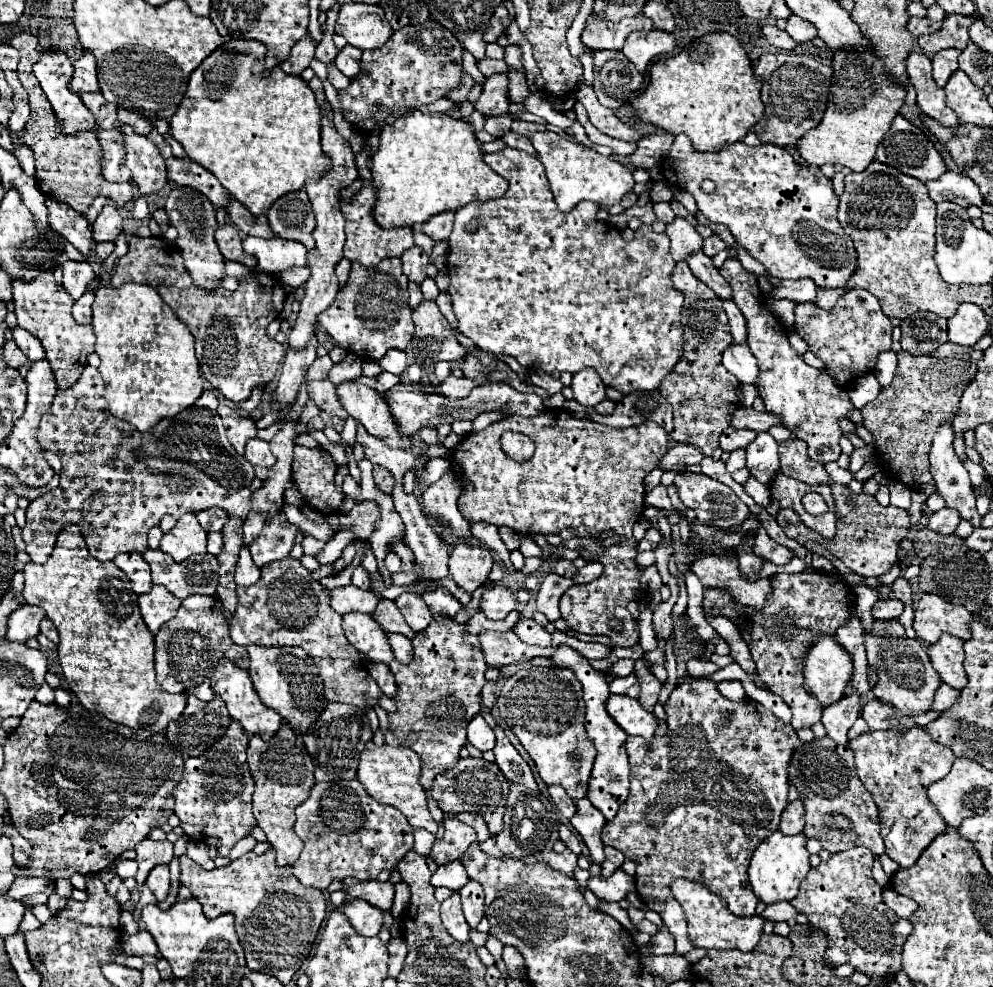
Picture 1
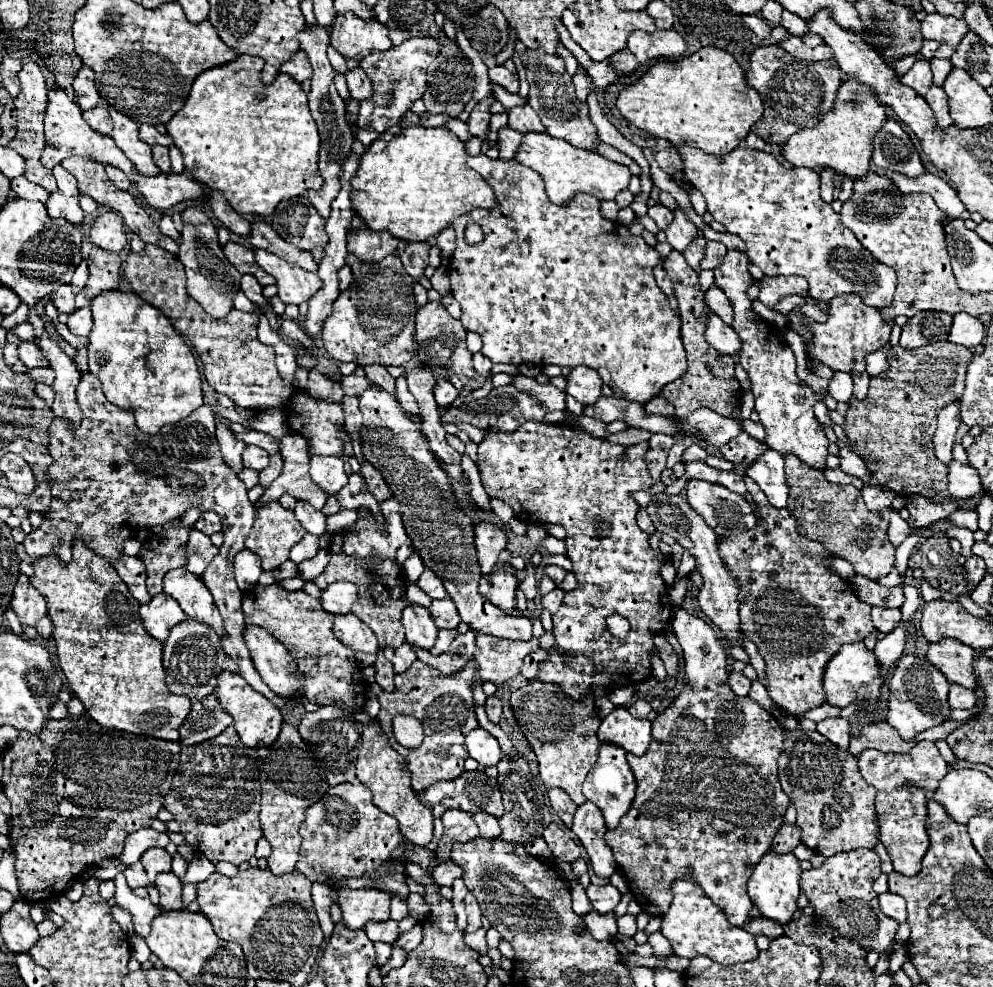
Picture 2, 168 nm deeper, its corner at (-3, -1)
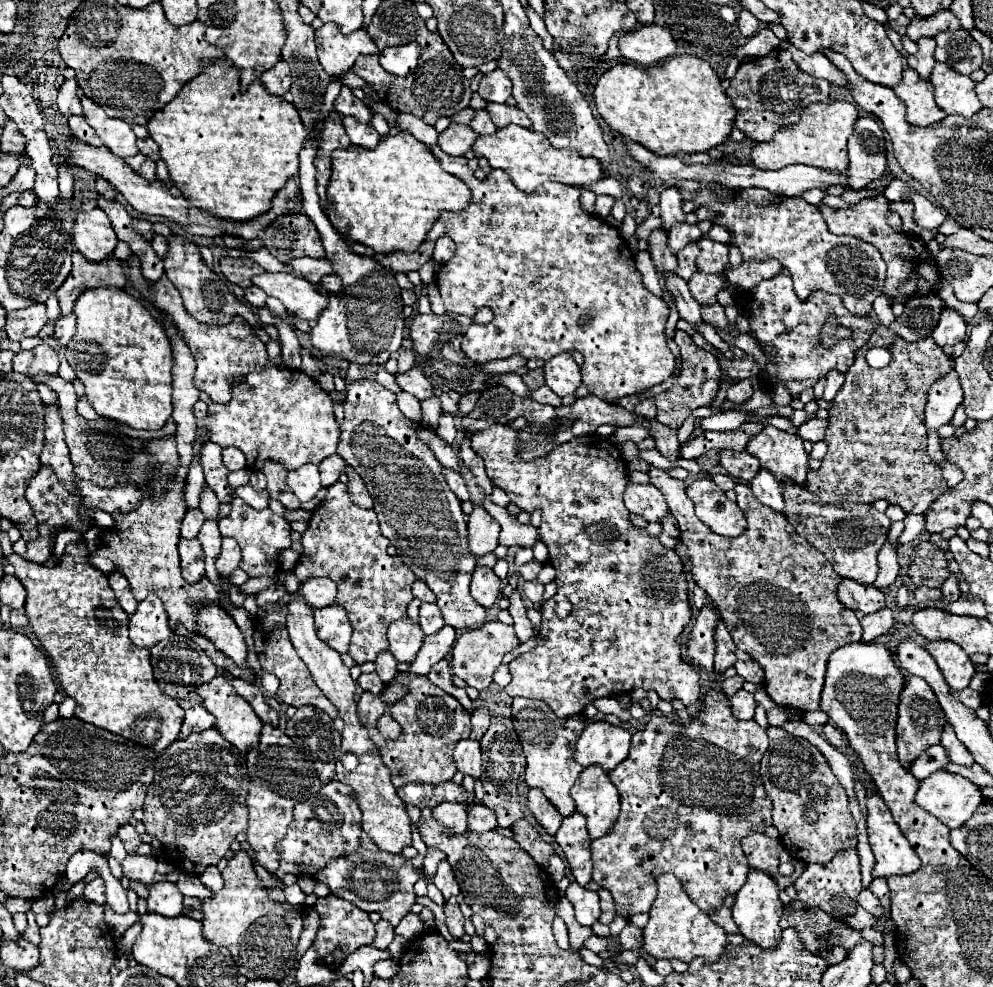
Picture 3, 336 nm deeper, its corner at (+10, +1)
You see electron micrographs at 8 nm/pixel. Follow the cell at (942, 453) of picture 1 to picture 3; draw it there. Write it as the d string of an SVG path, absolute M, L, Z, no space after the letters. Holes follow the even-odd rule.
M950 372L940 380L936 380L928 392L928 402L924 410L926 428L938 430L940 426L948 424L960 404L962 404L962 388L956 372Z

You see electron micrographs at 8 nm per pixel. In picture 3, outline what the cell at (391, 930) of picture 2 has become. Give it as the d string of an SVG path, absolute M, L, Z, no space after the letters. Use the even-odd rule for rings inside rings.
M380 920L380 922L376 924L374 946L380 948L380 950L386 950L392 940L394 940L394 928L388 924L388 920Z

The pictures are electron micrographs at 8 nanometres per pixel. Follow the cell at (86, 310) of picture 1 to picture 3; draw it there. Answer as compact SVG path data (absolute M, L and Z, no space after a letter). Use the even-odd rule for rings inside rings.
M68 314L68 316L58 318L54 338L58 338L62 346L66 346L66 344L72 340L74 332L76 332L76 316L74 316L74 314Z

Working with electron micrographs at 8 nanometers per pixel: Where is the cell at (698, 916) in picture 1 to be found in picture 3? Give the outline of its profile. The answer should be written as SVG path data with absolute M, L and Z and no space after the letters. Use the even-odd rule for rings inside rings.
M660 874L658 882L658 896L650 908L650 920L644 928L644 948L654 958L678 958L682 962L690 962L698 956L706 958L708 962L720 960L728 946L726 932L718 924L714 924L708 914L704 914L686 894L682 882L674 874Z

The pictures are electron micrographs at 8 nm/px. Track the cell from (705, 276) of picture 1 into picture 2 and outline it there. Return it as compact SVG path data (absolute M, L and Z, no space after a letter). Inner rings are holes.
M697 236L697 238L685 248L685 252L683 252L687 264L689 264L691 268L695 268L695 270L699 270L699 262L701 262L703 252L705 252L705 242L707 242L707 240L705 240L703 236Z

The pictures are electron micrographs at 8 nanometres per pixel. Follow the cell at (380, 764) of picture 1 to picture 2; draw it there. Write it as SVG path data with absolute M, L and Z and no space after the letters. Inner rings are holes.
M369 722L361 732L359 756L355 768L357 768L357 780L363 782L373 792L373 802L377 804L377 808L397 818L401 836L415 846L427 846L433 838L433 814L427 806L419 802L417 794L411 790L411 776L405 766L405 758L401 758L401 754L389 746L377 722Z

